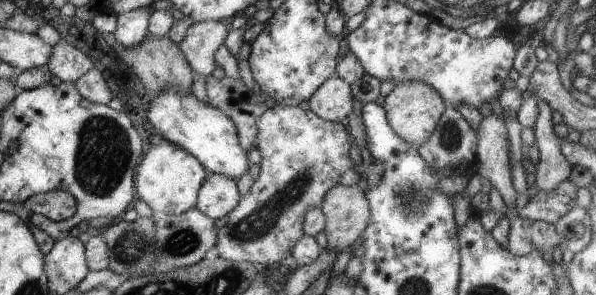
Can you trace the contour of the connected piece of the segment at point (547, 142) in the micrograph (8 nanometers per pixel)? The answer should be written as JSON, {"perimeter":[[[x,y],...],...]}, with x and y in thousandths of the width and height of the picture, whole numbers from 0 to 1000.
{"perimeter":[[[904,336],[904,386],[894,424],[898,475],[904,492],[904,553],[898,559],[898,634],[901,647],[926,647],[945,614],[953,610],[960,559],[940,512],[941,478],[928,441],[928,369]]]}

